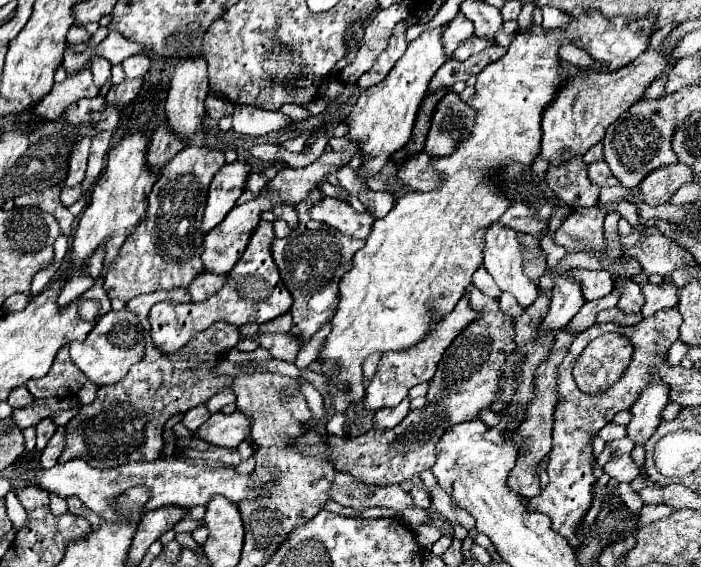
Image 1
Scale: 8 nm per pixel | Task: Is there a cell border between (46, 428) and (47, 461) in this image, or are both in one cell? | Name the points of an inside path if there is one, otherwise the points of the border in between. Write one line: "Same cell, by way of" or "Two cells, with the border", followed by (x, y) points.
Two cells, with the border (42, 452), (45, 450), (45, 447), (47, 446), (49, 439), (51, 439), (51, 437), (55, 434), (55, 431), (58, 427)

